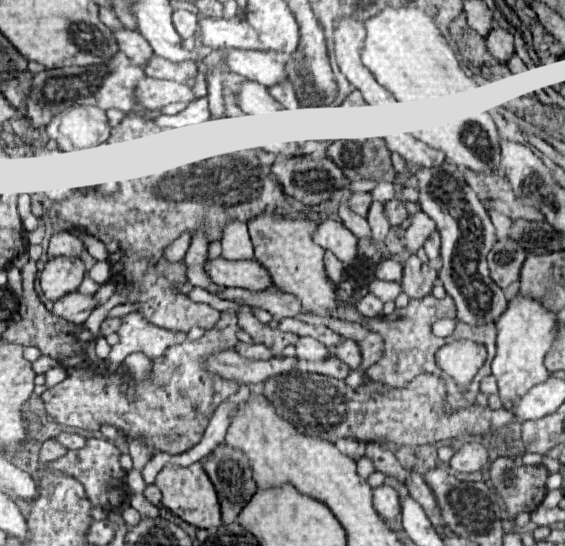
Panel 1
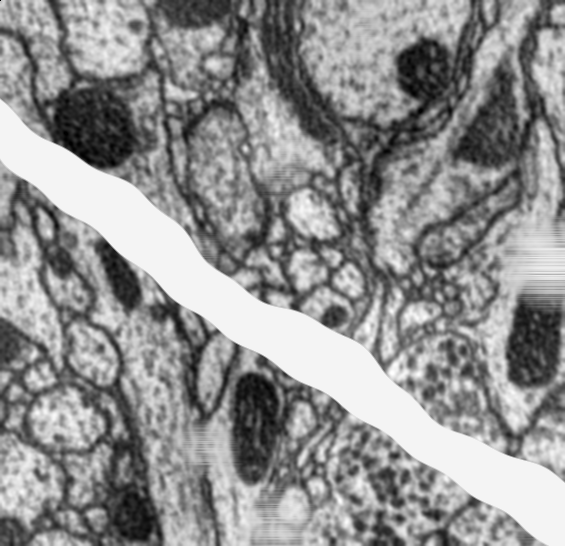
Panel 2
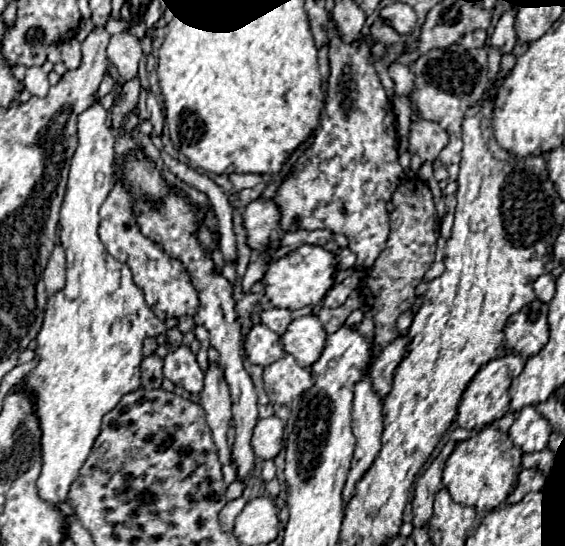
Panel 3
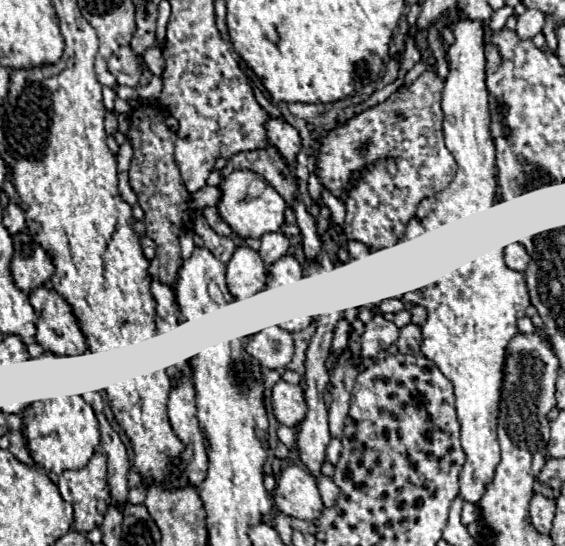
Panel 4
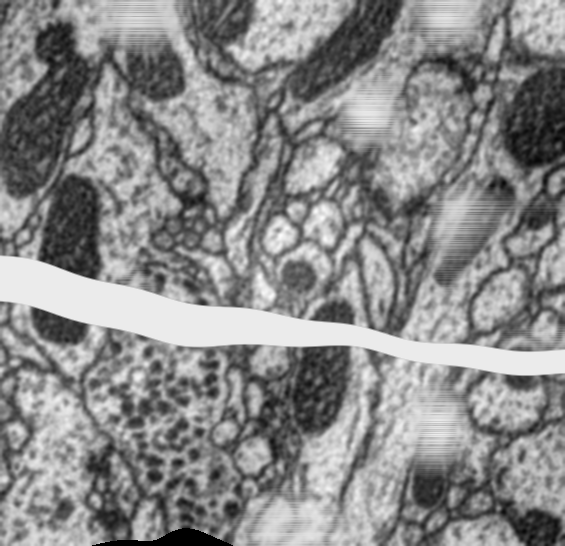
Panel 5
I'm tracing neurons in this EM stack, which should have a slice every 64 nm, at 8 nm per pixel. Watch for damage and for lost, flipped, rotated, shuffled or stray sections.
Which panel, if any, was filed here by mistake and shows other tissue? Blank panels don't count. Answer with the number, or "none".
1

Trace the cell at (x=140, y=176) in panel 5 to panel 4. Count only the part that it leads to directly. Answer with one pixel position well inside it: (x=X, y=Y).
(x=474, y=302)

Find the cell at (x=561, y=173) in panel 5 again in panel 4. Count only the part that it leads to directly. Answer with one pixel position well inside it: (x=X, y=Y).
(x=15, y=220)

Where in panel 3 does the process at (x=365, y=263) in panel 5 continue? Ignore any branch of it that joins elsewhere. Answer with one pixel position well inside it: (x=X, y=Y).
(x=366, y=424)

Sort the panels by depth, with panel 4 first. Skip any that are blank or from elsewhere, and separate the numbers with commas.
4, 3, 2, 5

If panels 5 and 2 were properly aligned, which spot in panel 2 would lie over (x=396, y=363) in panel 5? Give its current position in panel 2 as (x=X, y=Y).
(x=188, y=410)

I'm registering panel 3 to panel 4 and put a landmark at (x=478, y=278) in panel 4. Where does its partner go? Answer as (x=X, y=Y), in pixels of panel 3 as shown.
(x=90, y=306)

